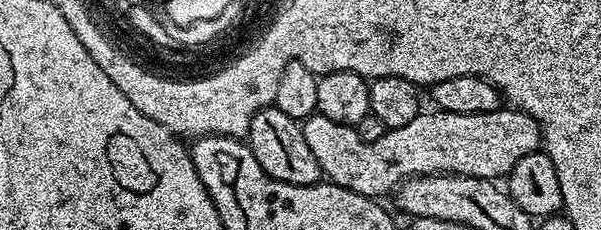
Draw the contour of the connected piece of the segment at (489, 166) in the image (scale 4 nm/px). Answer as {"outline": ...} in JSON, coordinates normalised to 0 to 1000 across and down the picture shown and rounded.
{"outline":[[[832,474],[814,491],[747,491],[745,483],[719,478],[719,500],[700,491],[681,526],[672,552],[644,561],[639,587],[609,622],[597,600],[592,557],[576,535],[547,526],[547,509],[529,491],[517,496],[502,522],[507,630],[527,683],[527,717],[549,791],[596,848],[619,857],[649,852],[672,783],[705,761],[779,761],[784,774],[804,774],[822,787],[835,783],[849,761],[850,739],[867,700],[867,683],[884,674],[899,652],[900,591],[897,535],[885,500],[862,474]]]}

